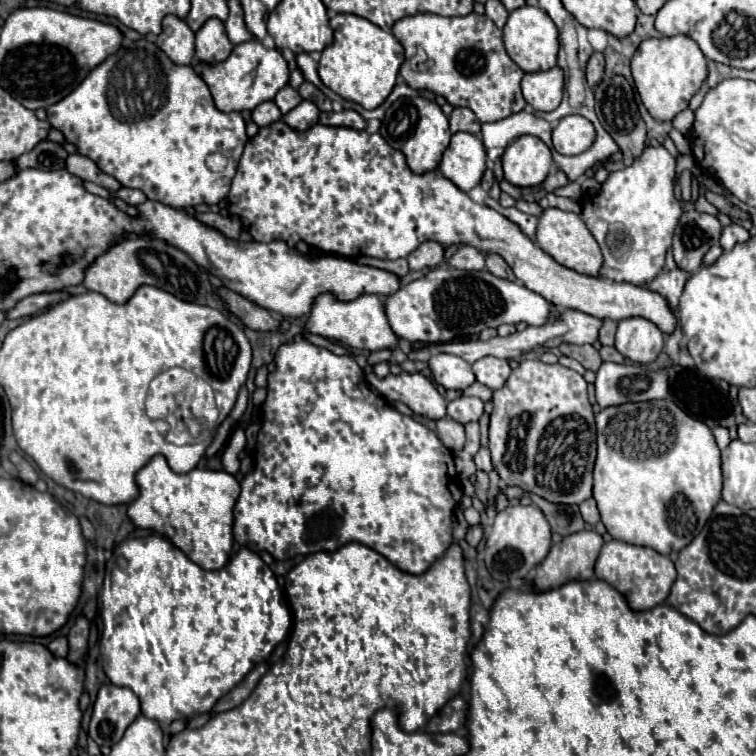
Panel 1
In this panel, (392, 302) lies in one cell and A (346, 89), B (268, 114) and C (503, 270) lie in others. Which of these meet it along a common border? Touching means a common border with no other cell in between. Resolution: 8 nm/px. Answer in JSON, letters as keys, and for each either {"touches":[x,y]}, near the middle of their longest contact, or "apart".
{"A":"apart","B":"apart","C":{"touches":[498,275]}}

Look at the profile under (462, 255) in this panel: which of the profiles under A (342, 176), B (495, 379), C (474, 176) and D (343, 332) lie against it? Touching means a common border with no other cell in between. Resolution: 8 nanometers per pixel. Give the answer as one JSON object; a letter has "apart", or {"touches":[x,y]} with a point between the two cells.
{"A":{"touches":[475,247]},"B":"apart","C":"apart","D":"apart"}

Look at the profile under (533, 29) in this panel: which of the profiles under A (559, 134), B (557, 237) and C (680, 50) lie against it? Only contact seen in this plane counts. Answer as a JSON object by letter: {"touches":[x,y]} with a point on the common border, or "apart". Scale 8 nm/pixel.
{"A":"apart","B":"apart","C":"apart"}

